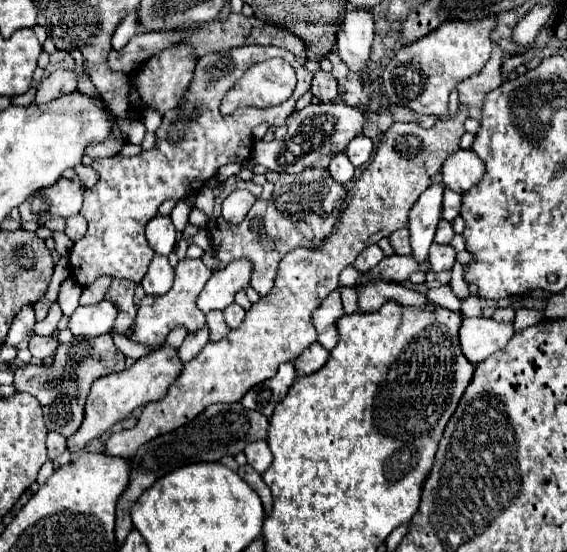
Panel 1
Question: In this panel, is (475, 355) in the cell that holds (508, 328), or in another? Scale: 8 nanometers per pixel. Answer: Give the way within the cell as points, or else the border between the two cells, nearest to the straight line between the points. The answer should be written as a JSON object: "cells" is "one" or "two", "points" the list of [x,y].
{"cells":"one","points":[[489,338]]}

